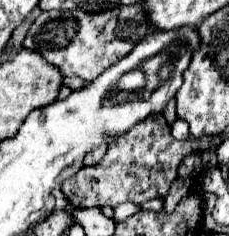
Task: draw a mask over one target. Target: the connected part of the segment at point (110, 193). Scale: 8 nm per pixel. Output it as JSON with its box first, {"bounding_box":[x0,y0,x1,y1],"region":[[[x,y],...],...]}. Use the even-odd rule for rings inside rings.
{"bounding_box":[63,116,199,208],"region":[[[149,116],[135,124],[127,136],[119,136],[115,144],[109,144],[107,154],[95,166],[83,166],[75,176],[63,182],[63,194],[77,208],[115,208],[121,202],[143,204],[153,198],[165,198],[171,182],[177,178],[177,168],[185,156],[197,152],[199,142],[177,142],[171,136],[171,128],[165,118]]]}

